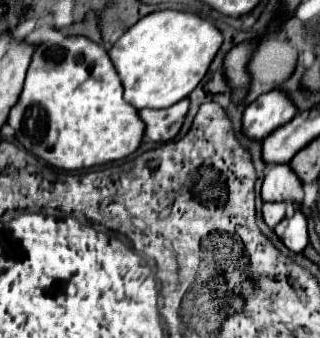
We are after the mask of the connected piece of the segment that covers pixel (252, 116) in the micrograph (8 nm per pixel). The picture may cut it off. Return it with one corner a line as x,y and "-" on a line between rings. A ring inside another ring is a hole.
273,89
259,95
243,111
243,133
253,141
263,141
281,125
287,125
295,117
297,109
285,93

